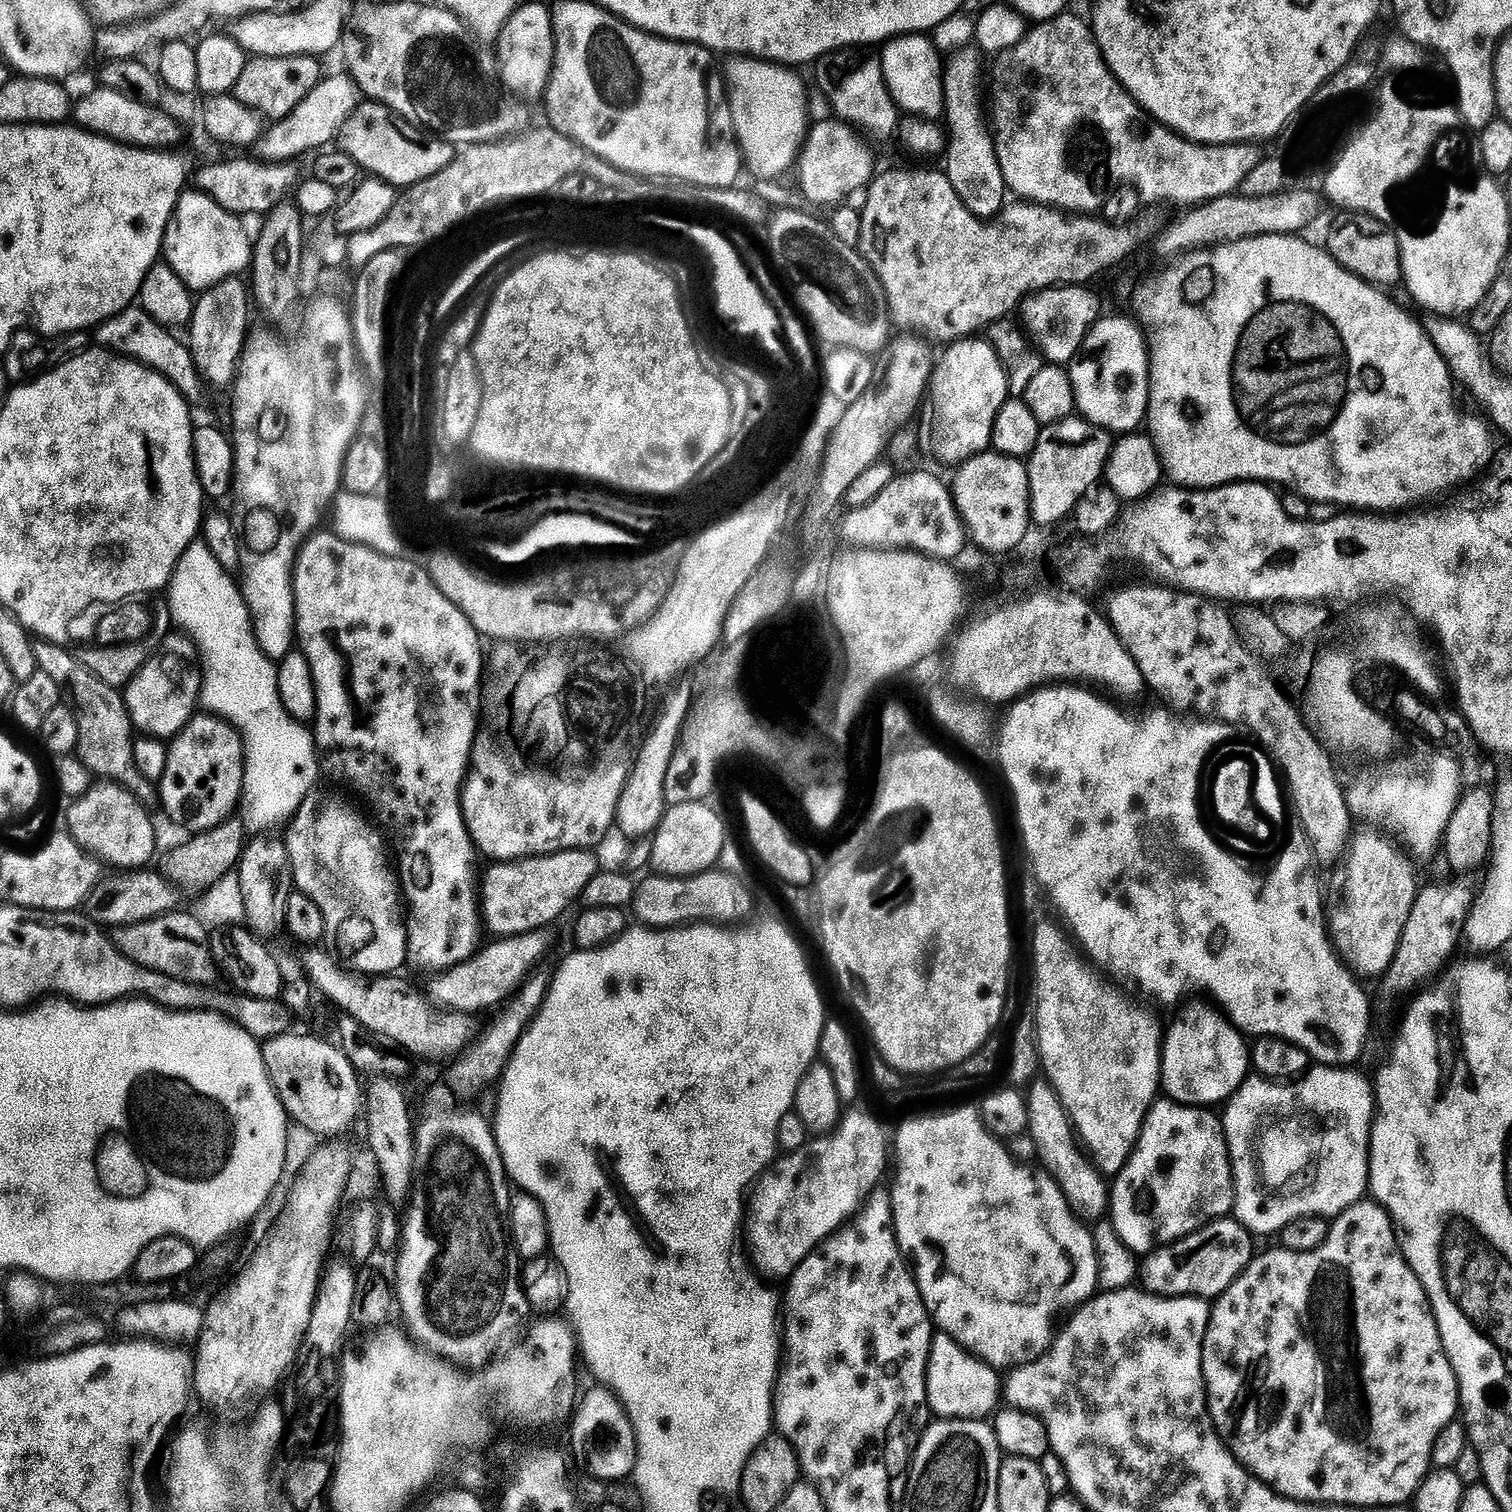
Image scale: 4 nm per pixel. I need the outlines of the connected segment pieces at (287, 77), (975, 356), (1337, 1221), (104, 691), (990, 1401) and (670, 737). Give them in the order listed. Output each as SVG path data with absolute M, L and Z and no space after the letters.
M257 55L255 58L249 59L248 64L242 70L242 74L238 77L238 82L236 83L234 89L234 97L236 100L244 107L248 108L250 111L259 114L261 117L266 118L269 116L269 121L272 122L283 122L287 120L288 115L294 111L304 99L316 89L317 84L320 83L322 79L322 73L320 73L320 64L321 62L315 55L293 55L293 56L259 56Z
M973 338L971 342L965 343L958 339L958 346L948 352L947 359L944 359L936 373L936 392L934 402L930 406L931 412L936 414L936 424L934 431L938 434L938 454L940 456L935 463L940 466L959 466L972 456L978 456L981 452L989 451L993 443L993 432L995 430L996 416L1003 407L1005 401L1009 399L1008 374L1005 368L996 368L996 363L1000 359L996 357L996 350L987 339Z
M1361 1202L1350 1206L1343 1214L1331 1221L1326 1242L1322 1242L1322 1246L1318 1246L1318 1250L1287 1252L1285 1248L1279 1246L1273 1248L1273 1252L1264 1252L1261 1256L1259 1253L1248 1265L1247 1270L1241 1272L1240 1277L1231 1286L1221 1296L1215 1297L1210 1308L1208 1329L1206 1330L1204 1349L1202 1350L1202 1370L1204 1371L1204 1385L1208 1391L1208 1419L1215 1435L1224 1441L1225 1448L1231 1452L1233 1458L1243 1464L1253 1476L1257 1476L1258 1479L1263 1480L1265 1484L1275 1489L1279 1495L1287 1496L1290 1500L1311 1502L1317 1506L1323 1506L1323 1504L1353 1504L1356 1508L1376 1508L1379 1504L1404 1504L1407 1500L1409 1503L1415 1497L1416 1492L1420 1489L1421 1482L1424 1481L1425 1476L1432 1468L1434 1438L1438 1438L1438 1434L1442 1434L1444 1427L1450 1421L1457 1419L1458 1413L1461 1411L1460 1384L1457 1382L1454 1370L1450 1366L1448 1355L1444 1353L1436 1315L1432 1312L1432 1303L1428 1301L1428 1295L1422 1286L1422 1282L1414 1274L1414 1270L1402 1254L1400 1243L1396 1237L1396 1228L1392 1224L1391 1214L1381 1204Z
M37 639L34 643L34 658L39 671L50 674L58 682L61 693L72 695L71 707L76 714L78 734L75 755L92 772L93 777L104 782L118 784L145 806L157 803L158 788L138 770L134 762L134 725L128 712L121 689L106 686L102 678L94 678L86 666L75 655L68 653L63 644L52 644L48 640Z
M933 1335L928 1359L928 1407L937 1417L946 1420L984 1420L991 1417L997 1411L996 1403L1002 1400L1000 1376L997 1369L969 1354L962 1345L954 1342L954 1338Z
M680 688L676 696L667 697L672 699L672 704L662 704L660 710L662 714L640 750L637 749L628 774L630 776L621 787L619 804L616 807L616 826L626 837L630 838L629 840L649 837L668 809L665 798L665 786L669 783L667 774L673 765L672 758L675 759L677 755L680 734L683 732L684 723L688 719L694 701L688 696L688 688Z

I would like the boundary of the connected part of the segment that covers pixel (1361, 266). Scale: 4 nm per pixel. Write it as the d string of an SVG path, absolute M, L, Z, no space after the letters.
M1349 211L1340 216L1328 232L1326 251L1344 269L1352 272L1359 280L1365 280L1381 290L1388 290L1391 284L1400 284L1404 275L1404 259L1400 257L1400 236L1388 229L1383 220L1375 220L1363 212Z

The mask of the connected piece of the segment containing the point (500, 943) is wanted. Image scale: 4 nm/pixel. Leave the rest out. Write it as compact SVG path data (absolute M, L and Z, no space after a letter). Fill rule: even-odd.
M546 927L524 936L493 939L489 948L481 947L465 964L443 973L437 979L440 980L436 984L437 994L449 1004L449 1009L457 1008L460 1012L484 1012L495 1004L503 1005L537 971L536 963L551 950L552 931Z

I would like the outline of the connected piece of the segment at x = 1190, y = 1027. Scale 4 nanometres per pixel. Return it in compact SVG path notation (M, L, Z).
M1200 1000L1194 1001L1193 1004L1186 1005L1187 1003L1185 1003L1183 1007L1179 1009L1181 1012L1177 1014L1176 1021L1174 1021L1169 1028L1167 1025L1166 1035L1162 1040L1162 1059L1160 1061L1162 1092L1167 1099L1174 1100L1178 1104L1187 1104L1189 1106L1216 1106L1212 1104L1221 1103L1220 1105L1223 1105L1225 1102L1231 1100L1232 1095L1244 1085L1245 1080L1247 1080L1250 1075L1250 1044L1246 1039L1245 1033L1241 1032L1240 1029L1228 1019L1227 1015L1225 1015L1225 1013L1221 1011L1215 1003L1207 1003L1208 1004L1203 1004Z

